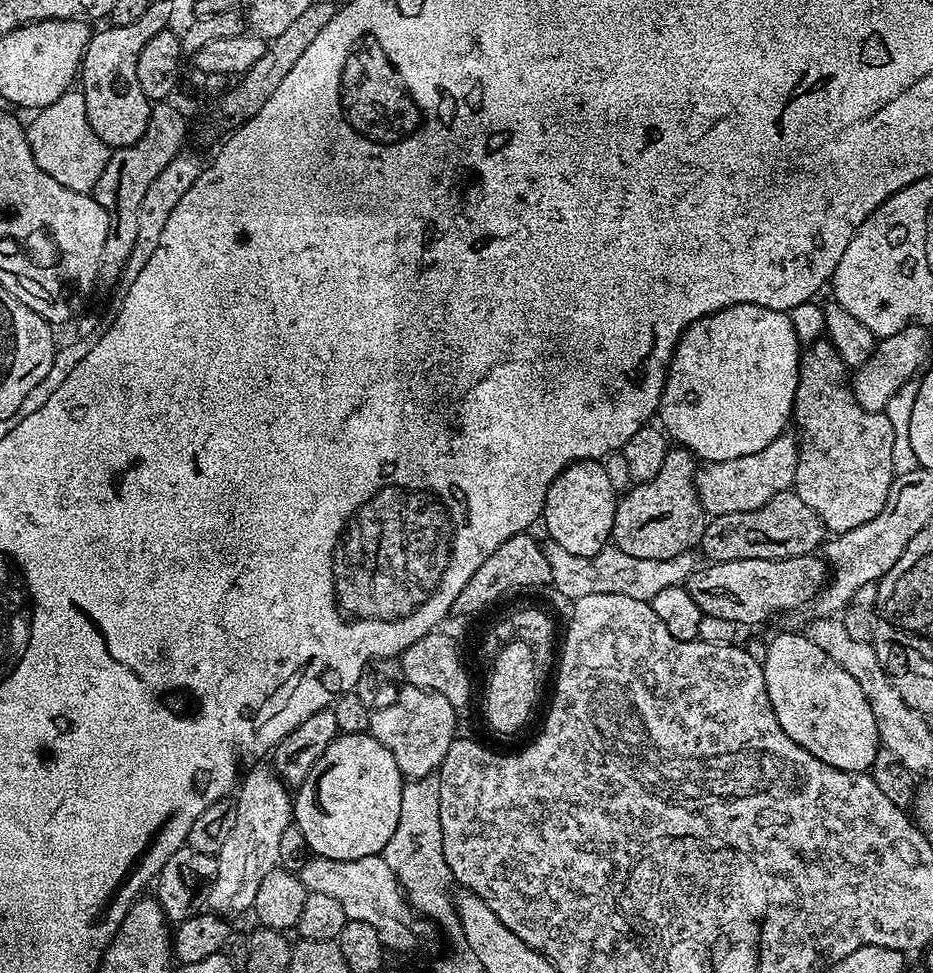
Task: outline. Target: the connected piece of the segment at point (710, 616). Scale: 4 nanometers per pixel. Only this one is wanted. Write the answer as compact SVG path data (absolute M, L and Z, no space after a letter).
M816 554L781 560L742 558L738 562L708 562L697 567L688 577L686 587L690 598L698 602L698 610L702 610L709 621L760 624L779 612L792 612L803 604L811 605L829 575L827 563Z

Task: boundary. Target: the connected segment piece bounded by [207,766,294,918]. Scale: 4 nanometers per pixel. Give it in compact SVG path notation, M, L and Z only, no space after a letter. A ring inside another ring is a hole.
M271 767L252 768L245 776L243 773L234 799L234 830L230 830L226 843L215 857L218 862L218 878L210 890L207 903L215 915L225 918L233 918L239 912L247 913L251 909L262 878L266 878L266 874L270 874L270 870L279 865L278 845L283 832L294 824L293 793Z

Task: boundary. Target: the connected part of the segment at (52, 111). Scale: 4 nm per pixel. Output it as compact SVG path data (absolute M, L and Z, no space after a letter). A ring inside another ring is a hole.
M83 91L64 92L58 102L39 109L33 116L36 117L33 118L32 125L29 123L26 128L28 140L33 144L37 157L42 158L46 174L70 190L91 193L106 166L110 149L102 142L102 138L98 138L98 134L94 134L90 126Z

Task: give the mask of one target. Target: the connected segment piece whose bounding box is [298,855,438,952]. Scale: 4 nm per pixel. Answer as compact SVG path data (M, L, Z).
M383 855L354 858L353 860L335 860L312 856L298 873L300 881L308 893L327 894L342 905L342 910L350 920L367 922L378 930L385 949L396 952L416 952L419 948L428 948L438 936L438 928L427 916L420 915L404 898L404 892L396 880L394 870L386 866Z

